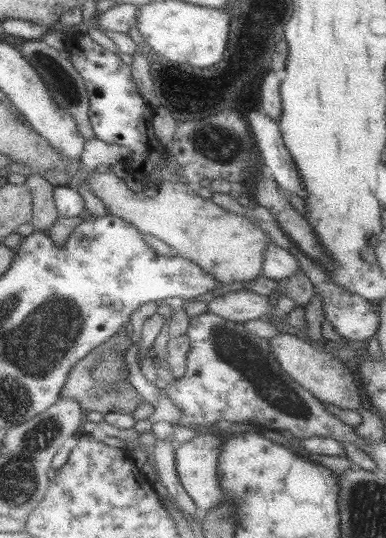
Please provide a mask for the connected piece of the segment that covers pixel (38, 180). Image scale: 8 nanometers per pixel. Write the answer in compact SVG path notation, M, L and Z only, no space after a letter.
M31 174L25 181L33 193L34 220L32 222L35 230L43 231L55 224L60 212L56 203L55 186L47 177L41 174Z

